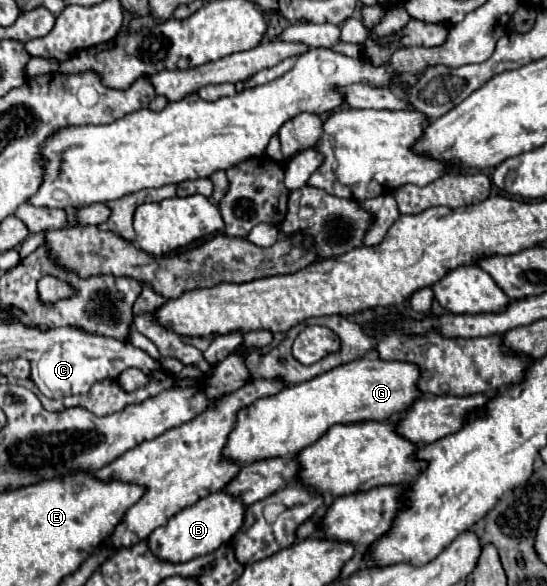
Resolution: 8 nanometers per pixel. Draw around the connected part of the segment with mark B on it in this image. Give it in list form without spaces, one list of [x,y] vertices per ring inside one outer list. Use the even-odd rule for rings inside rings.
[[[212,493],[198,503],[176,513],[166,525],[154,529],[148,535],[148,549],[162,561],[180,563],[190,561],[194,557],[202,557],[206,553],[216,551],[220,545],[228,543],[232,533],[240,529],[240,521],[244,521],[244,505],[236,501],[236,497],[228,497],[226,493]]]

